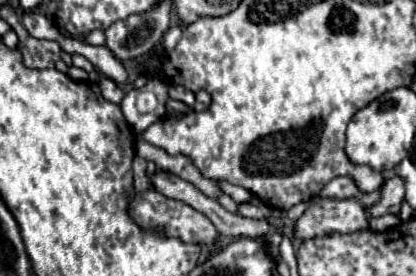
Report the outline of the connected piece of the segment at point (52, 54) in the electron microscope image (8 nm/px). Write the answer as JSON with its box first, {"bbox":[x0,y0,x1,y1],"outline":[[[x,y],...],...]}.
{"bbox":[19,26,61,68],"outline":[[[19,26],[19,42],[23,52],[23,62],[27,68],[51,68],[51,62],[61,58],[61,44],[57,40],[37,40]]]}

